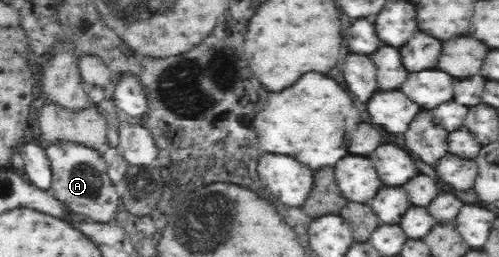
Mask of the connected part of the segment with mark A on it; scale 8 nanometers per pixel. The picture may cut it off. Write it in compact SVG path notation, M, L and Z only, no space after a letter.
M71 142L47 143L45 150L54 177L51 184L53 197L72 213L97 222L115 222L122 208L122 198L108 176L102 152Z

